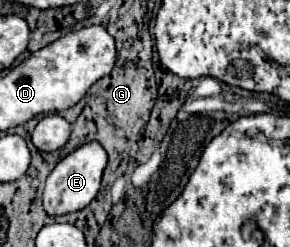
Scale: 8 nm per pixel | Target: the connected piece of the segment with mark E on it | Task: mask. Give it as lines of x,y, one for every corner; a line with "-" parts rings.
86,143
76,151
72,151
68,157
64,157
46,179
46,187
42,195
42,205
46,215
58,217
58,215
80,211
86,205
90,205
90,201
100,191
100,179
104,167
106,167
106,151
98,143

